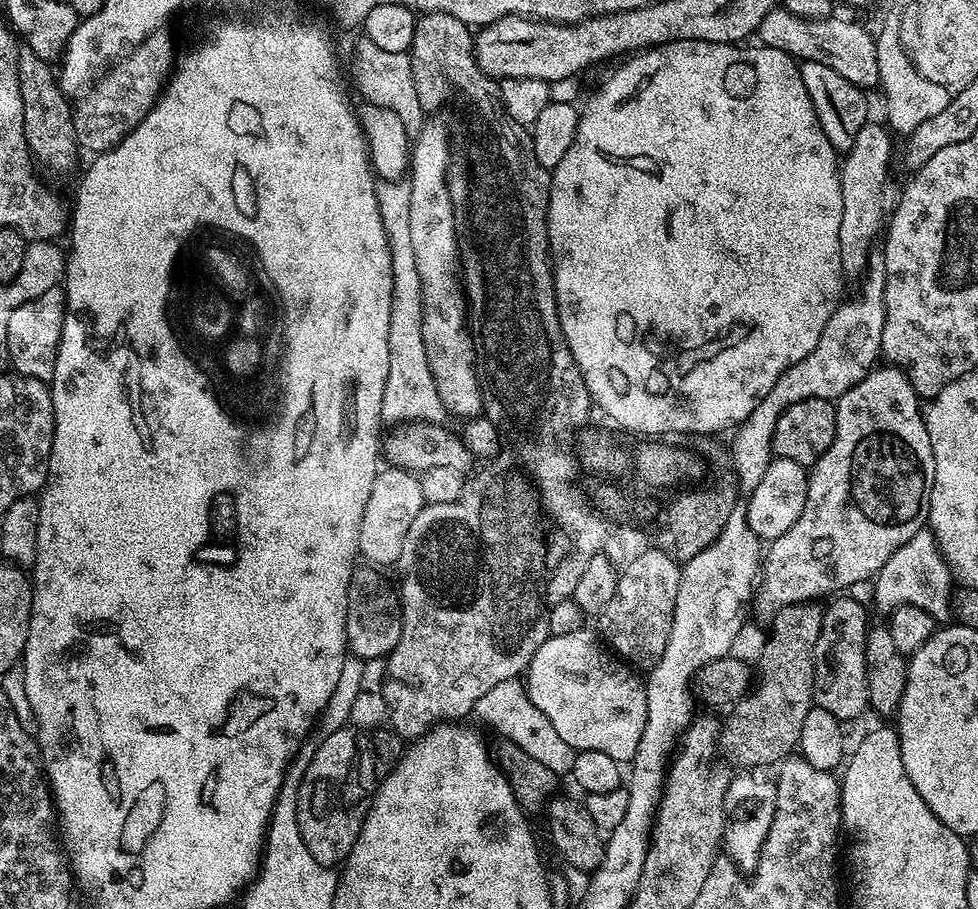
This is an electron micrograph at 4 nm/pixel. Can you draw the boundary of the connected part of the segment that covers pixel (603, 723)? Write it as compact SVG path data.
M587 627L574 630L574 634L562 634L561 636L549 635L548 639L542 642L542 646L534 654L534 658L528 663L526 669L526 687L530 702L534 704L550 720L554 730L562 741L566 742L576 750L576 752L585 752L586 750L602 750L602 754L610 754L610 758L621 762L630 762L638 750L638 742L642 738L642 730L646 726L646 690L645 681L635 676L637 673L625 661L617 658L611 651L606 650L601 637L595 631L588 632Z

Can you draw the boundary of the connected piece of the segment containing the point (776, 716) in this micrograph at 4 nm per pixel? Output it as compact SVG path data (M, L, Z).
M808 601L783 607L770 618L770 636L756 661L755 686L733 705L721 725L717 747L727 765L738 770L774 766L798 746L803 721L814 705L813 652L821 633L822 612L819 603Z

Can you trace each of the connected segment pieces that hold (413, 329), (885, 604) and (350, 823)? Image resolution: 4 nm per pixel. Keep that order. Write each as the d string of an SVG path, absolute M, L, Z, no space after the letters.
M388 182L383 186L377 187L376 193L378 194L378 202L380 203L380 213L384 219L384 229L388 235L388 245L392 251L392 277L394 278L394 286L392 287L392 302L390 304L390 371L386 374L386 390L382 396L382 414L384 420L390 422L393 420L393 425L400 426L405 422L423 422L431 425L443 425L446 419L446 411L442 398L439 397L438 388L436 386L435 377L431 372L430 362L427 360L427 348L423 342L423 316L424 316L424 304L423 304L423 284L418 274L418 265L415 262L413 243L410 242L410 206L408 205L408 193L409 189L400 182Z
M922 530L906 542L906 546L898 546L890 558L886 558L886 566L876 573L876 608L883 614L891 614L898 606L918 606L935 616L937 621L944 622L950 616L954 604L954 577L951 567L931 531Z
M345 727L322 742L309 768L305 770L304 780L300 784L298 798L298 826L302 830L302 842L306 842L306 850L319 862L329 866L343 865L347 860L354 842L368 816L368 808L372 805L372 797L378 787L376 761L372 755L370 740L367 735Z

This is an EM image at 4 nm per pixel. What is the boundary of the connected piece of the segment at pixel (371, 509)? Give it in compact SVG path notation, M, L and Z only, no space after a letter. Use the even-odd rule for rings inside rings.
M393 468L381 469L374 480L370 499L363 510L362 527L359 530L359 555L367 563L378 568L395 565L402 554L402 542L406 542L406 530L425 506L422 486L411 471Z

